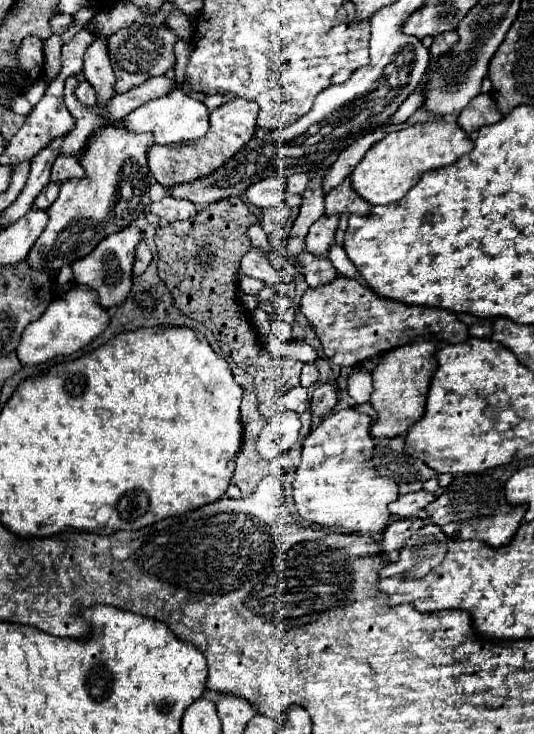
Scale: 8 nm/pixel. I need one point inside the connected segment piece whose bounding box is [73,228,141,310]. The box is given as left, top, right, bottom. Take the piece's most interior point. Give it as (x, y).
(107, 270)

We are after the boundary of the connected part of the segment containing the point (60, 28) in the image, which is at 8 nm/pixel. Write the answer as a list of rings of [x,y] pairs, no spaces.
[[[57,14],[55,18],[51,18],[53,34],[63,34],[63,32],[67,32],[71,24],[73,24],[73,16],[71,16],[71,14]]]

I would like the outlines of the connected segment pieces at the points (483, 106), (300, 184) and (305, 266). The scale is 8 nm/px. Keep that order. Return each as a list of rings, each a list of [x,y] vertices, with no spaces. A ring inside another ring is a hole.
[[[479,94],[475,100],[471,100],[467,104],[467,108],[459,114],[457,122],[459,126],[467,132],[467,134],[473,134],[477,132],[481,126],[487,126],[487,124],[495,124],[499,122],[499,118],[503,118],[499,114],[499,108],[495,106],[495,100],[489,96],[489,94]]]
[[[293,174],[287,178],[287,192],[289,194],[303,194],[303,190],[307,188],[309,176],[307,174]]]
[[[307,248],[297,256],[297,266],[301,268],[301,274],[305,276],[305,282],[311,288],[323,286],[337,276],[337,270],[331,266],[329,258],[319,258],[319,256],[311,254]]]

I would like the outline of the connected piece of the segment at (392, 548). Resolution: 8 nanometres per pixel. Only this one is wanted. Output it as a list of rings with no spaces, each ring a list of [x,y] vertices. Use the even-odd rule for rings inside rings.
[[[407,518],[407,520],[395,520],[393,524],[387,526],[387,530],[383,532],[383,552],[389,556],[389,562],[399,560],[399,550],[405,546],[407,538],[419,530],[425,522],[419,518]]]

